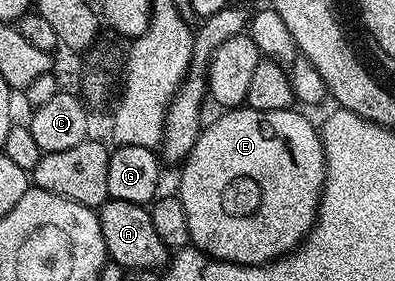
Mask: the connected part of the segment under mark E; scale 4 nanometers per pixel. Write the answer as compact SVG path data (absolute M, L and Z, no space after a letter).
M239 107L223 112L223 117L218 117L214 122L207 124L199 133L192 151L181 162L182 178L178 181L176 196L184 207L184 216L188 219L188 235L190 245L207 253L218 261L231 261L237 265L266 265L269 261L293 253L301 245L302 240L310 233L318 218L318 203L322 200L322 184L326 182L326 152L322 146L322 134L317 124L313 125L302 113L297 113L297 108L281 109L280 111L260 111L249 107Z

